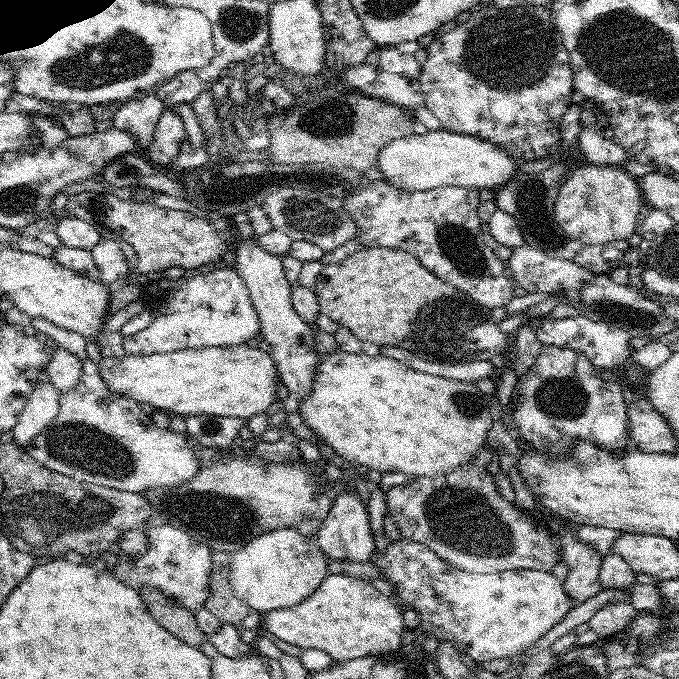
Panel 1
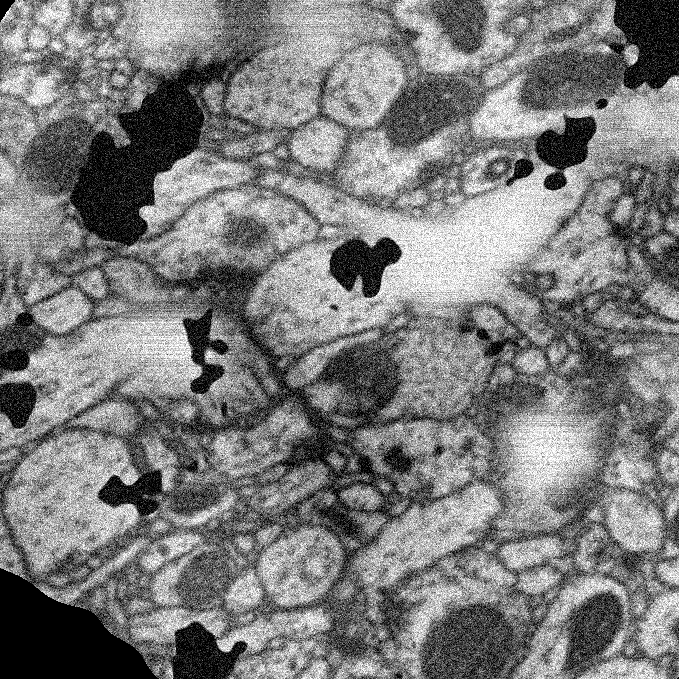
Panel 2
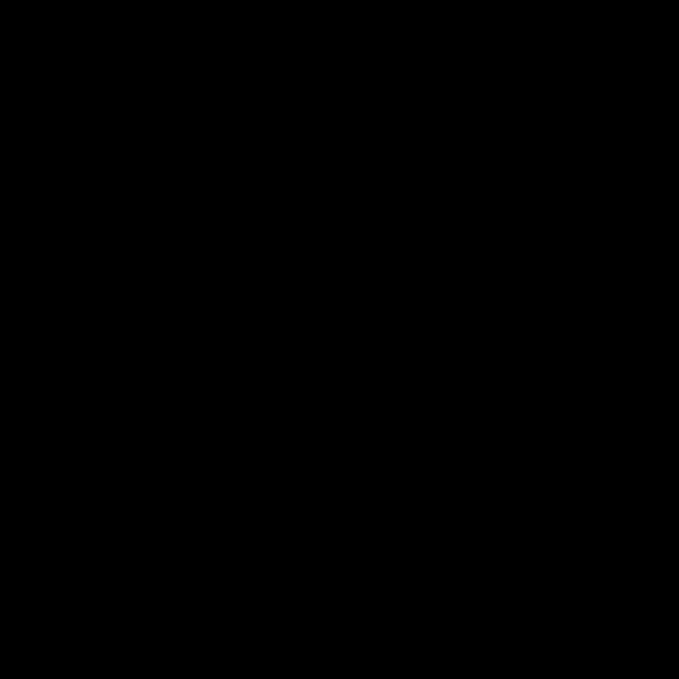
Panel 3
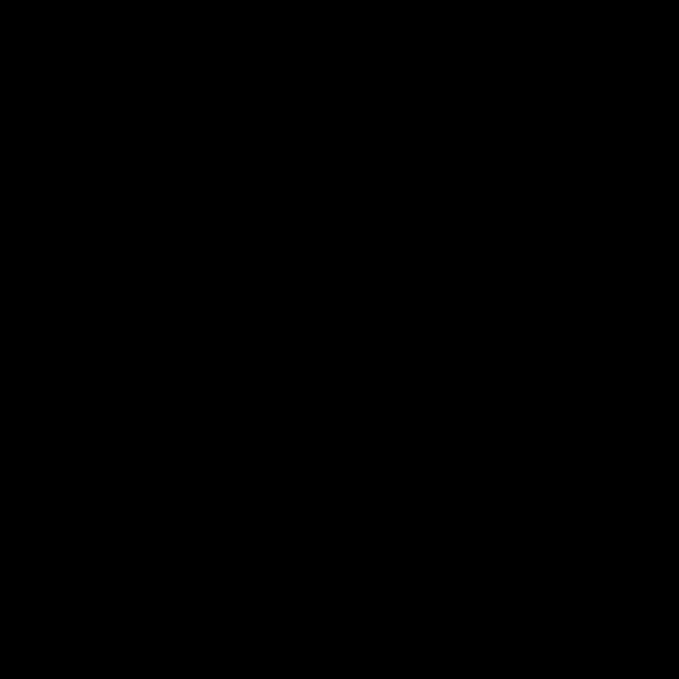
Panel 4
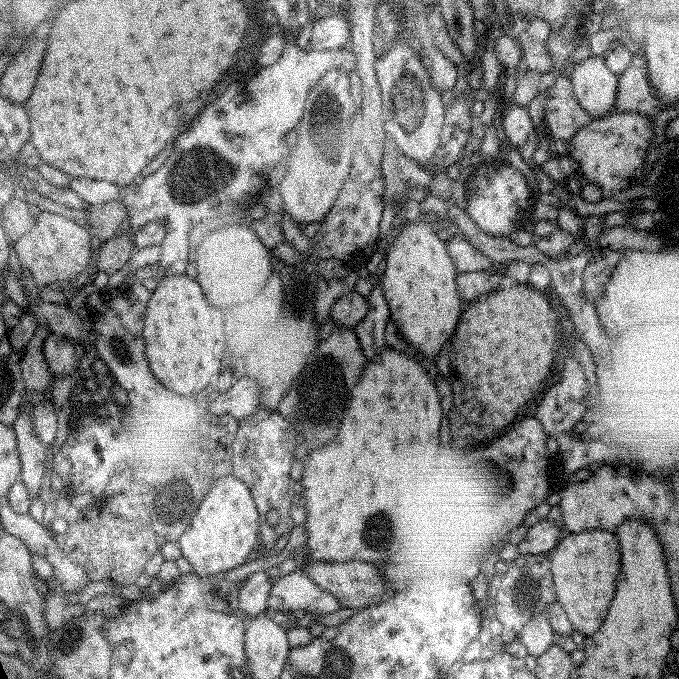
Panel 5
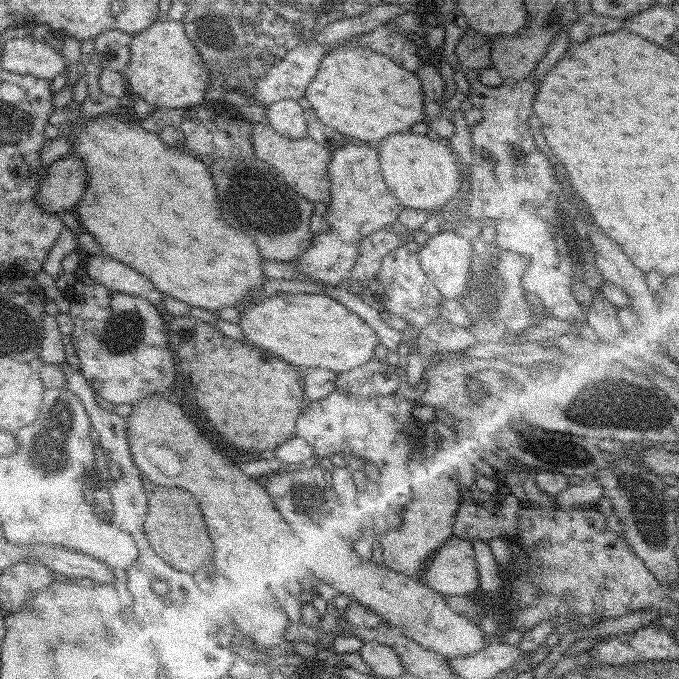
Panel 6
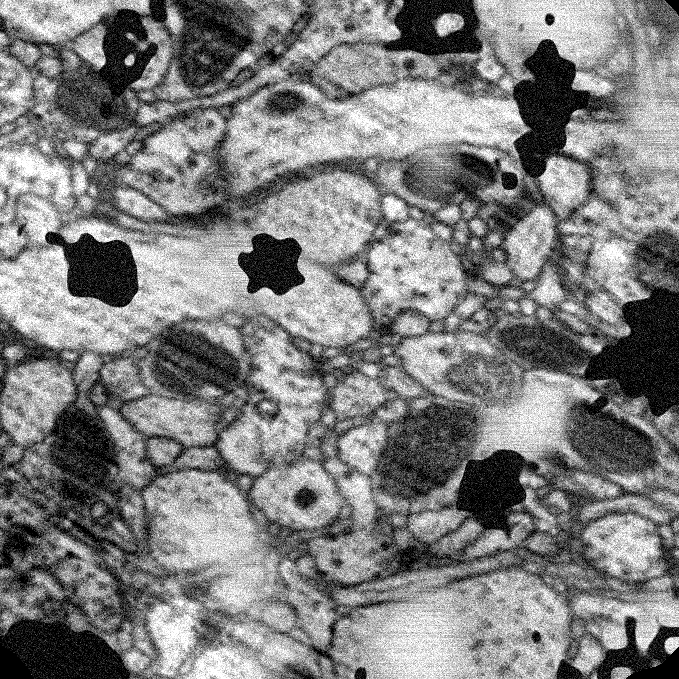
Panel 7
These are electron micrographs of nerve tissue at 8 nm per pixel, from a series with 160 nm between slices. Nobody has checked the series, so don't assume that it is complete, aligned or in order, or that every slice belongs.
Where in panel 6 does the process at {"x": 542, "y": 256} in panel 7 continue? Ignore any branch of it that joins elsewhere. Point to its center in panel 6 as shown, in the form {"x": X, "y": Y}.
{"x": 428, "y": 526}

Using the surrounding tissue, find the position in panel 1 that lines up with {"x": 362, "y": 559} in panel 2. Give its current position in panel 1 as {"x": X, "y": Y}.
{"x": 545, "y": 181}

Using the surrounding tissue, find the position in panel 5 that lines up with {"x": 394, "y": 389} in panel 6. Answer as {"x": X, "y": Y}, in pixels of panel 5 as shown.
{"x": 445, "y": 210}

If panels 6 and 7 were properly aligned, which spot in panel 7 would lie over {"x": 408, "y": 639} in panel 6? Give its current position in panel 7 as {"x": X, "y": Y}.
{"x": 595, "y": 118}

